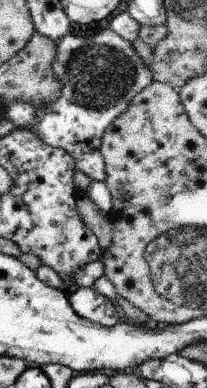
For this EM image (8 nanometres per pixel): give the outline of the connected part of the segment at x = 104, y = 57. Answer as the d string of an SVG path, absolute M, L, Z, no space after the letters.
M111 28L103 29L91 37L80 37L69 32L56 43L53 71L60 81L61 95L47 108L37 108L39 124L31 129L46 144L61 148L71 154L76 170L82 171L93 181L106 181L105 162L100 152L102 137L110 123L125 111L130 101L151 82L152 72L137 55L132 43L123 39Z

